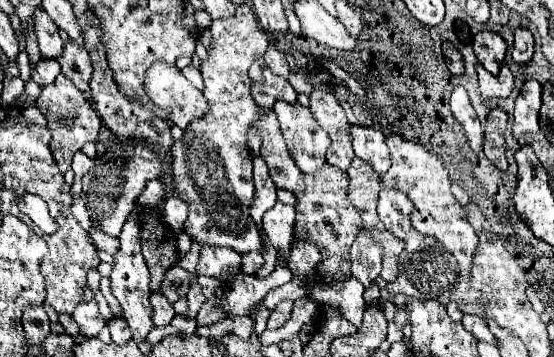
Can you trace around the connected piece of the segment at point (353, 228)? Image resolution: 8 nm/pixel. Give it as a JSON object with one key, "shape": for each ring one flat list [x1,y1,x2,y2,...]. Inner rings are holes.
{"shape":[[264,106,258,108,258,120,252,122,252,128,262,138,260,156,266,160,274,184,278,188,290,190,298,200,294,230,300,230,300,236,316,242,318,250,322,252,322,262,318,264,320,282,332,282,332,280,348,278,350,276,348,250,350,250,350,246,352,246,352,242,354,242,354,238,360,230,362,220,358,218,358,212,348,202,346,172,332,168,330,164,324,164,324,168,318,170,316,174,302,174,298,170,298,166,294,164,294,160,292,160,292,156,290,156,290,152,284,144,278,118,276,118,274,110,270,110,270,108,264,108]]}

